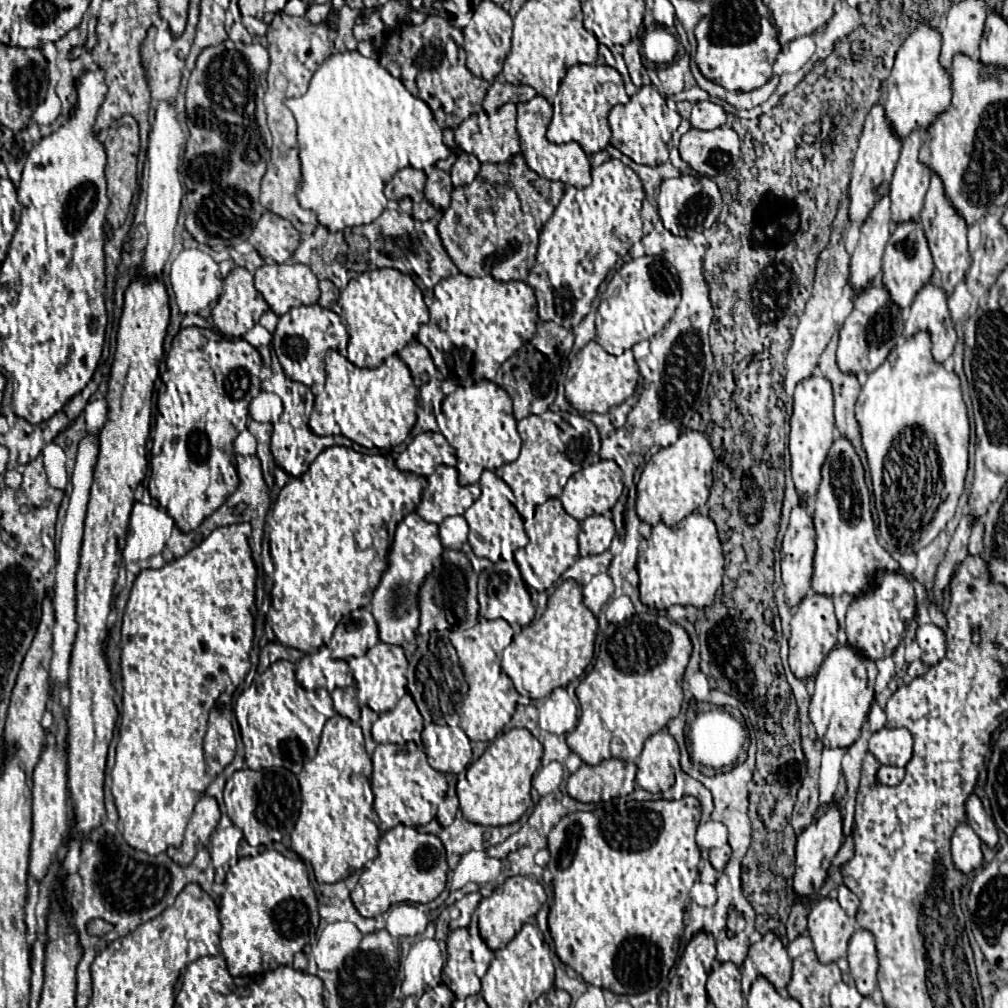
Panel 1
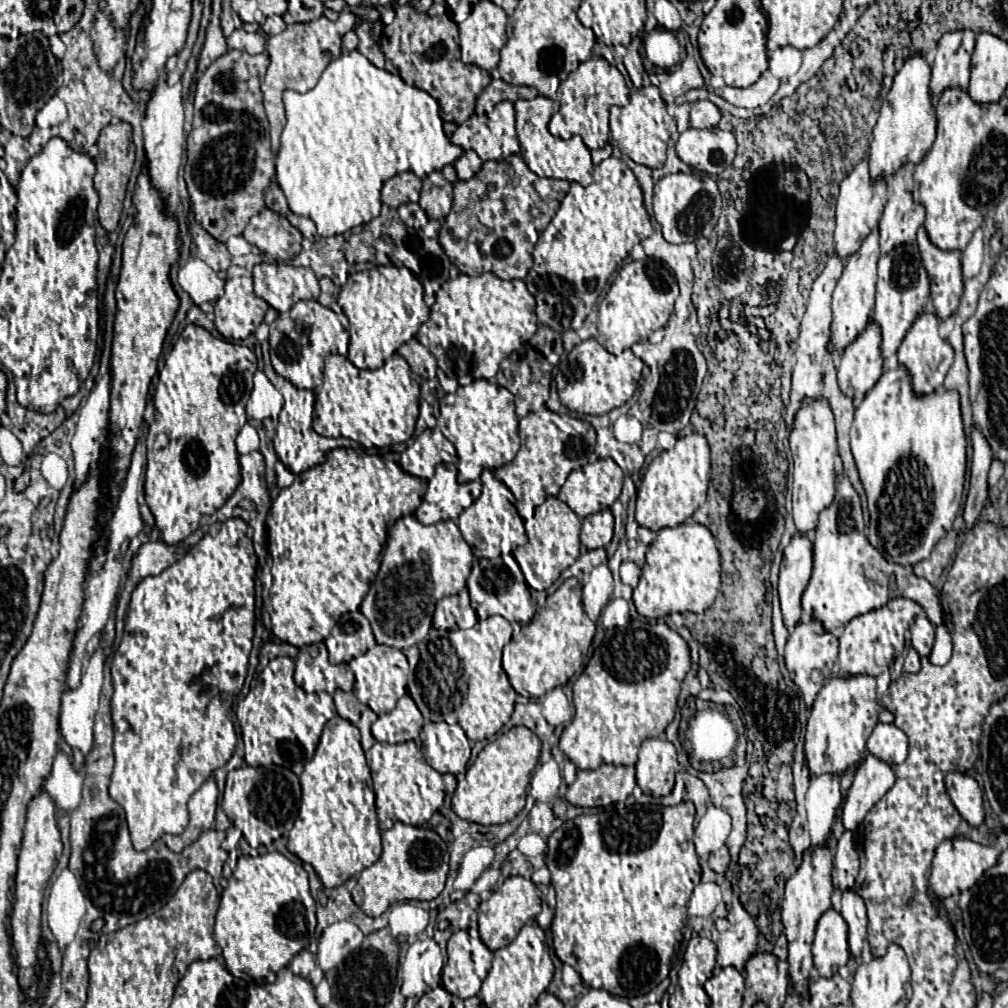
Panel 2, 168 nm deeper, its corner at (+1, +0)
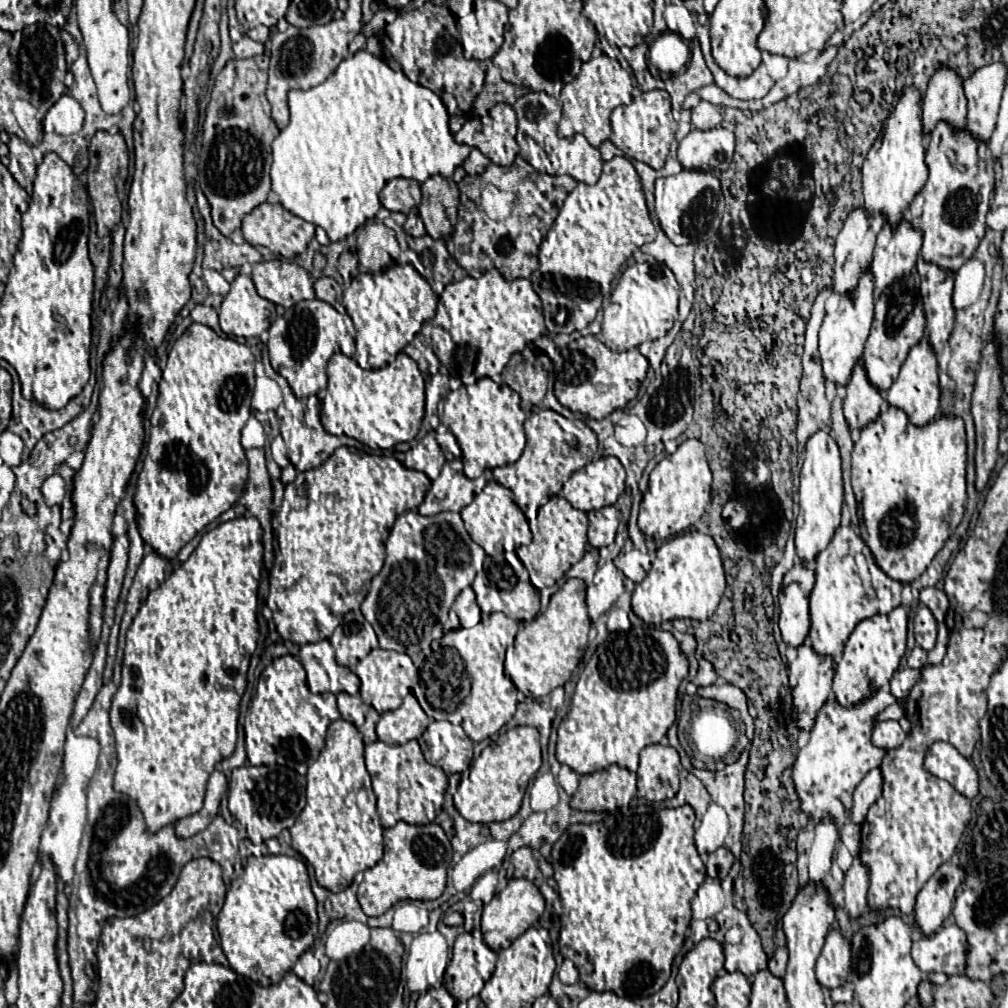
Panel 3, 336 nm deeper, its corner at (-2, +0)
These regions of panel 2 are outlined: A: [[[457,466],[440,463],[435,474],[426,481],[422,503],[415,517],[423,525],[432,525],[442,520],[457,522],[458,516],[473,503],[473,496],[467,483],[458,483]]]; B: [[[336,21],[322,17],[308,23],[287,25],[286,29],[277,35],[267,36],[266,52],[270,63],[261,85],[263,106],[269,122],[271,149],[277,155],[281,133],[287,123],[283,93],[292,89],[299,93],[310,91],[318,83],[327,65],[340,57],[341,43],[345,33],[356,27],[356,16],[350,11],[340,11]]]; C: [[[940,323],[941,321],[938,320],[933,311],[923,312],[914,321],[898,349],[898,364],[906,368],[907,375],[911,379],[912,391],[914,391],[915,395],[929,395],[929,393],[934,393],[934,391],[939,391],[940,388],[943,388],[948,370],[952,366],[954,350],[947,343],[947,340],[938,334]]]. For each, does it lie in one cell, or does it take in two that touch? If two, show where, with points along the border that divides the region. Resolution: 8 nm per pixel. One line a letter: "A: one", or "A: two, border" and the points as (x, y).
A: one
B: one
C: one

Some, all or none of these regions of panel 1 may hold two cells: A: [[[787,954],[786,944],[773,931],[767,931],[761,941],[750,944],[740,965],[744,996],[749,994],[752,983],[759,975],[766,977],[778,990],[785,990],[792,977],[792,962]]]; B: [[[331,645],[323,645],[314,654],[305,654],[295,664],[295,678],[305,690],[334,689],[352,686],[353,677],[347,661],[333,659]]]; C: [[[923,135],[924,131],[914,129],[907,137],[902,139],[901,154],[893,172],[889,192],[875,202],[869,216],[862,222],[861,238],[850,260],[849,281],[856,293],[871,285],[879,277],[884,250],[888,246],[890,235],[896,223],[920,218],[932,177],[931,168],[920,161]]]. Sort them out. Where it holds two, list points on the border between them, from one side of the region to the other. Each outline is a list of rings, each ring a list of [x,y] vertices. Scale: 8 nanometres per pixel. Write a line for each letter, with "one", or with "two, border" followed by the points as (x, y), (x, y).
A: one
B: one
C: two, border (888, 193), (891, 219), (895, 224)

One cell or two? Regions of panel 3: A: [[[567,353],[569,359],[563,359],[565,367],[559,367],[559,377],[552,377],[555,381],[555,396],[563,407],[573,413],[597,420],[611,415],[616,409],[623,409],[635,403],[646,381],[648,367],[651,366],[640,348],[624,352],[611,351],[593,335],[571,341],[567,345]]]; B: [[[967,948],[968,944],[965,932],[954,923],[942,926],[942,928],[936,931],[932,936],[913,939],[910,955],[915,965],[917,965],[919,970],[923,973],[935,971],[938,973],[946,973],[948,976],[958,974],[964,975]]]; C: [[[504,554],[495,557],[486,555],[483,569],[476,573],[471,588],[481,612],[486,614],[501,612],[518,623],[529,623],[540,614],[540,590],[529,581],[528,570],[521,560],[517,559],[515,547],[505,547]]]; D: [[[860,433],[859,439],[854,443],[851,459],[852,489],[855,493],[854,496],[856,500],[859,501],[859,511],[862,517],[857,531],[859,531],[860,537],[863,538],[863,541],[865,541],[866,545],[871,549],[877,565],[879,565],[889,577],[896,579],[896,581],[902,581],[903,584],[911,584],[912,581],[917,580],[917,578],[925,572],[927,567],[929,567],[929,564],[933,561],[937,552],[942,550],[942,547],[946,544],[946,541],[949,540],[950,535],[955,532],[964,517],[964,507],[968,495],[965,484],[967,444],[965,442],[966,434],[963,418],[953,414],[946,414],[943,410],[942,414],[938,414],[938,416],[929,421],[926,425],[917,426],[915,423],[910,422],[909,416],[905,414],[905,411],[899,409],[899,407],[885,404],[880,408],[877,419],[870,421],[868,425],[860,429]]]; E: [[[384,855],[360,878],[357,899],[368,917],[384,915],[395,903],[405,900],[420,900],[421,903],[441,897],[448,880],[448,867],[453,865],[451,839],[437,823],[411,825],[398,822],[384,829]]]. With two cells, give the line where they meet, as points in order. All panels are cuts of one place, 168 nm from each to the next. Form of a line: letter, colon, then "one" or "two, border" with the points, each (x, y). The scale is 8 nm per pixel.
A: one
B: one
C: one
D: one
E: one

